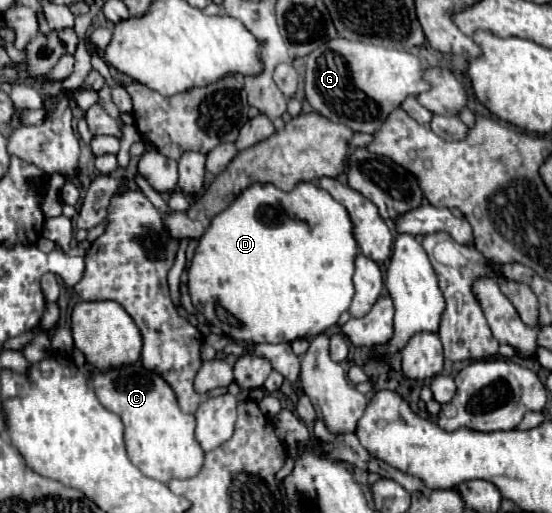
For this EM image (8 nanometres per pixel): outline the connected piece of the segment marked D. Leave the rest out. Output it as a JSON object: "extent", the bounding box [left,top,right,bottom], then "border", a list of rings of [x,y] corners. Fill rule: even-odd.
{"extent":[187,183,359,343],"border":[[[255,183],[247,187],[225,211],[213,217],[195,249],[187,281],[193,307],[203,313],[209,323],[221,327],[223,333],[227,333],[227,337],[233,341],[291,343],[297,337],[315,337],[335,325],[339,315],[349,309],[353,299],[355,291],[351,277],[353,261],[359,249],[353,237],[353,223],[347,209],[313,183],[299,183],[293,189],[293,205],[289,195],[291,193],[285,193],[271,183]],[[295,199],[303,203],[301,209],[297,205],[297,211]],[[309,201],[315,201],[315,207],[311,207],[313,211],[309,223],[305,223],[309,215],[305,203]]]}

